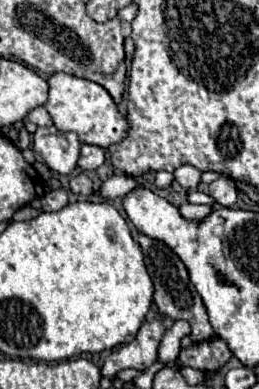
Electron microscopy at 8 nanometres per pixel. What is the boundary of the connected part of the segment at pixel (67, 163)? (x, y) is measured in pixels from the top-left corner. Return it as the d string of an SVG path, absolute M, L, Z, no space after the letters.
M55 126L37 128L33 134L33 150L41 154L43 162L59 172L59 174L71 174L77 166L81 140L73 132L61 132Z

